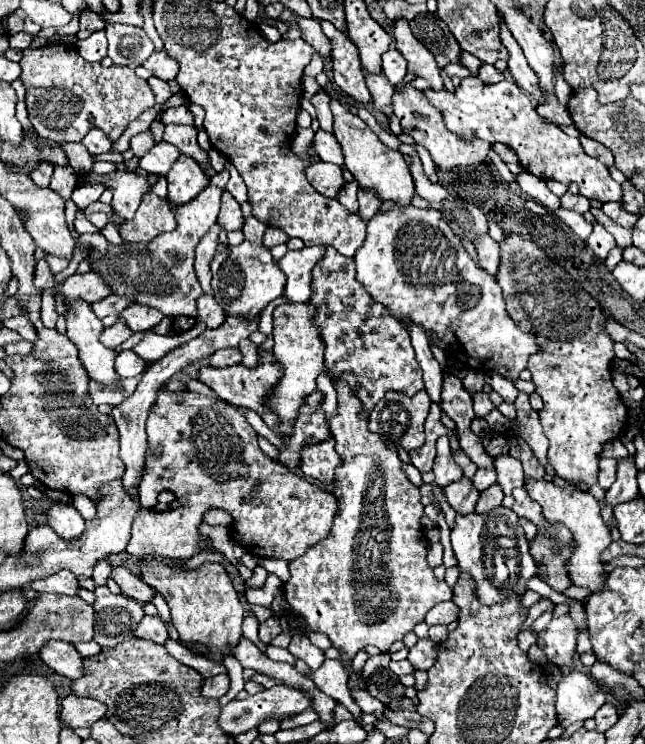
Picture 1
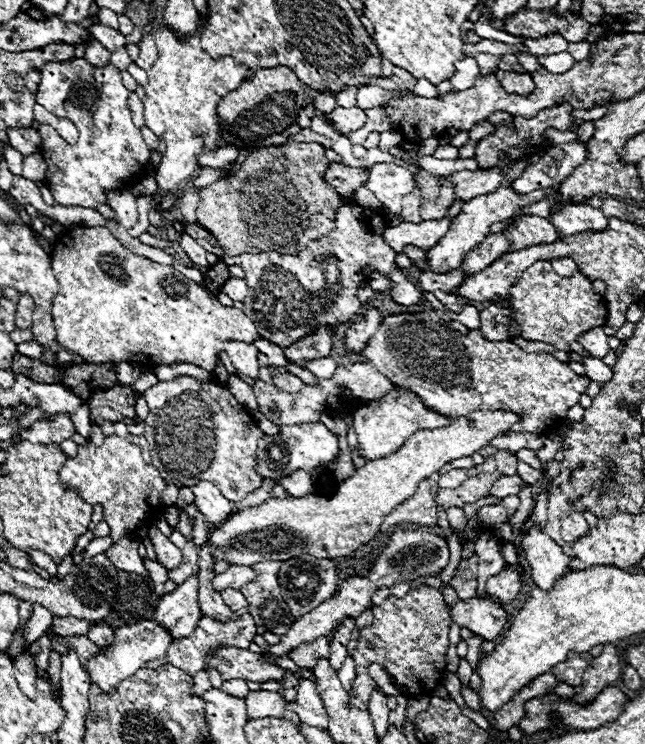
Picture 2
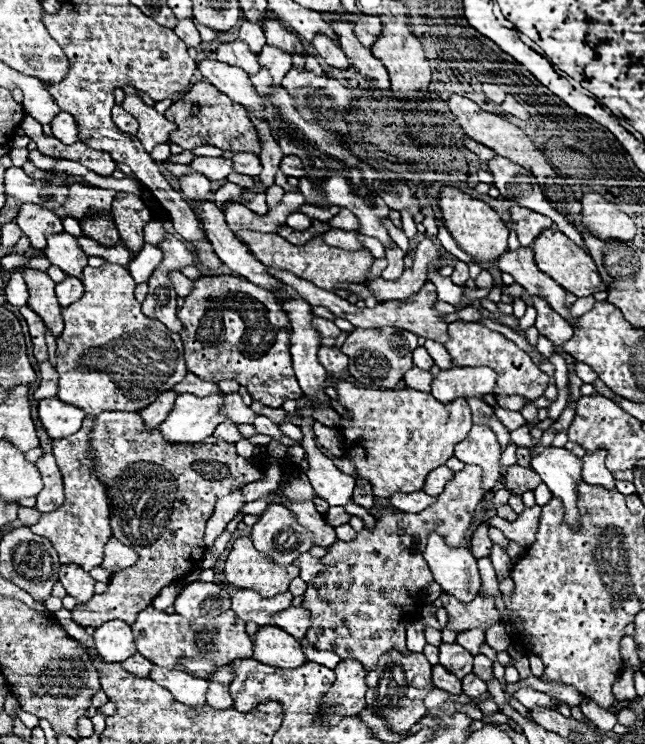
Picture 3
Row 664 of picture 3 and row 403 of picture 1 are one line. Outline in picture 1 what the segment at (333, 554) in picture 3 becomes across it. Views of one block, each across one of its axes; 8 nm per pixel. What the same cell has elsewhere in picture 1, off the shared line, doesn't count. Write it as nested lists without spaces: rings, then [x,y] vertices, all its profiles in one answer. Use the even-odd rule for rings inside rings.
[[[326,248],[326,258],[312,270],[312,298],[316,302],[322,338],[326,342],[326,368],[328,374],[344,378],[348,386],[364,404],[364,416],[370,416],[370,410],[378,400],[384,398],[386,390],[404,392],[408,396],[418,394],[424,388],[420,382],[420,364],[414,358],[410,344],[410,334],[400,322],[396,322],[384,306],[372,302],[366,290],[356,282],[354,258],[336,254],[336,250]]]

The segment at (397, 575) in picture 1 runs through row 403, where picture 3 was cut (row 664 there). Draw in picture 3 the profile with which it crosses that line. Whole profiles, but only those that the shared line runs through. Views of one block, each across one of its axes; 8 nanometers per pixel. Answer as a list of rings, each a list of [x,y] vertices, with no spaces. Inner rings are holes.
[[[340,660],[334,668],[336,680],[332,688],[322,696],[320,712],[316,720],[324,720],[326,726],[336,726],[346,716],[356,716],[366,708],[366,670],[356,660]]]

